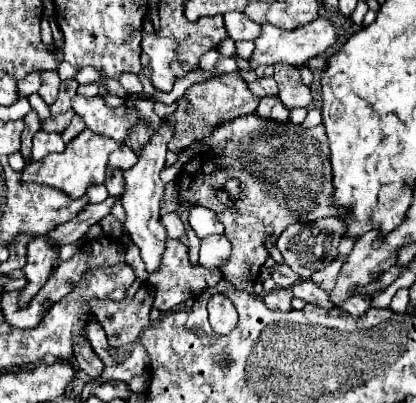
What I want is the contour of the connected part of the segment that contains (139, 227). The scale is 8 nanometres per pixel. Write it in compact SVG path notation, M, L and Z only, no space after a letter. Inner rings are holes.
M162 122L160 130L154 132L154 136L142 146L138 154L138 162L124 172L126 180L126 192L120 198L124 210L126 210L126 232L130 234L132 242L140 248L140 256L146 264L148 274L154 272L160 266L162 252L164 252L164 240L166 240L166 230L160 224L160 200L164 196L164 182L160 180L160 170L164 168L164 158L166 158L166 144L172 140L174 128L168 122Z

